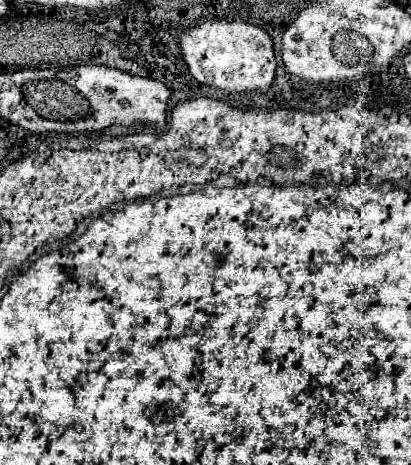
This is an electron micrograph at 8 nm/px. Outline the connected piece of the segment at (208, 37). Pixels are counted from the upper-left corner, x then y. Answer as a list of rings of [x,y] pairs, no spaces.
[[[207,20],[177,34],[177,44],[181,48],[181,58],[189,66],[191,76],[201,84],[243,92],[267,90],[273,82],[277,68],[273,56],[273,42],[271,36],[259,26],[247,22]]]

